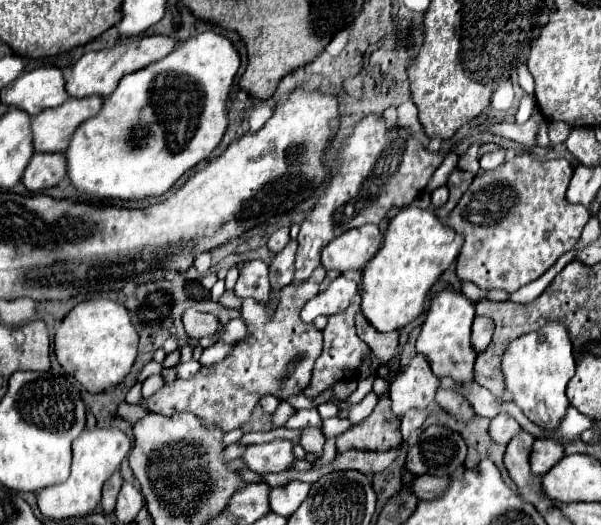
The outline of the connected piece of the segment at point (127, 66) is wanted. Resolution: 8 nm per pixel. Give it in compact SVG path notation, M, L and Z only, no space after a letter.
M144 35L144 37L128 37L120 41L118 45L102 51L88 51L84 53L76 65L70 71L70 77L66 79L66 91L74 97L88 97L88 95L102 95L108 97L120 83L120 79L132 71L142 69L144 65L150 65L162 57L166 57L176 47L174 37L166 35Z

